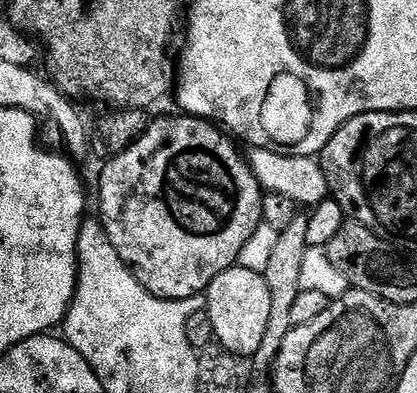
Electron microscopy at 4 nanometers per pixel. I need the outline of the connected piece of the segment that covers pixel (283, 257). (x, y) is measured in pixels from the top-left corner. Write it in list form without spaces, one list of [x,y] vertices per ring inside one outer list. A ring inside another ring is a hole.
[[[294,213],[293,218],[280,231],[278,240],[272,243],[269,259],[263,265],[263,273],[267,280],[267,288],[271,288],[271,317],[267,320],[267,332],[263,336],[263,344],[259,344],[259,352],[255,362],[265,368],[272,367],[279,356],[279,348],[283,348],[283,340],[287,340],[287,332],[293,329],[291,324],[291,308],[295,308],[295,300],[301,295],[301,277],[303,276],[303,256],[311,248],[307,240],[308,217],[304,213]]]

